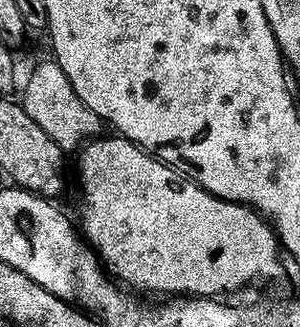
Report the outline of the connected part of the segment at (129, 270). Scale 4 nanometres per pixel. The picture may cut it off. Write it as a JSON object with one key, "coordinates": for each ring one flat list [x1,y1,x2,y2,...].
{"coordinates":[[97,137,91,140,79,152,79,155,81,154,80,191,84,194,84,204,80,207,78,227,88,246,100,256,105,268,125,288,136,293,141,293,140,291,161,291,164,297,216,297,221,294,219,291,236,291,239,287,246,286,251,279,272,279,279,273,282,247,278,242,272,224,259,211,246,207,242,203,231,203,225,199,214,197,209,191,198,186,192,179,185,178,180,172,166,166,165,163,160,162,153,155,149,155,147,151,143,151,137,143,131,143,129,139,123,137,104,138]]}

